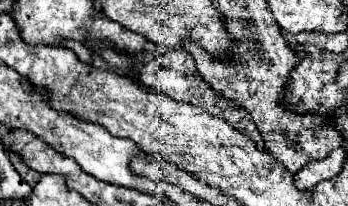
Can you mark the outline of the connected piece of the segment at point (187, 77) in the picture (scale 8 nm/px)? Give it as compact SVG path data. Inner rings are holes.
M170 50L170 52L158 55L154 60L146 62L140 68L140 82L144 82L146 86L152 86L156 90L160 88L164 94L170 94L170 98L176 100L176 102L188 102L188 104L194 104L194 106L204 108L212 116L218 116L218 118L226 120L238 132L242 132L242 120L246 120L247 129L242 134L254 140L260 150L264 150L264 140L262 140L261 135L257 130L252 131L250 129L250 126L256 128L256 124L248 118L248 112L244 108L240 108L236 102L226 100L226 98L220 98L210 86L206 86L206 82L202 80L202 76L198 74L198 70L194 66L194 58L186 50Z

